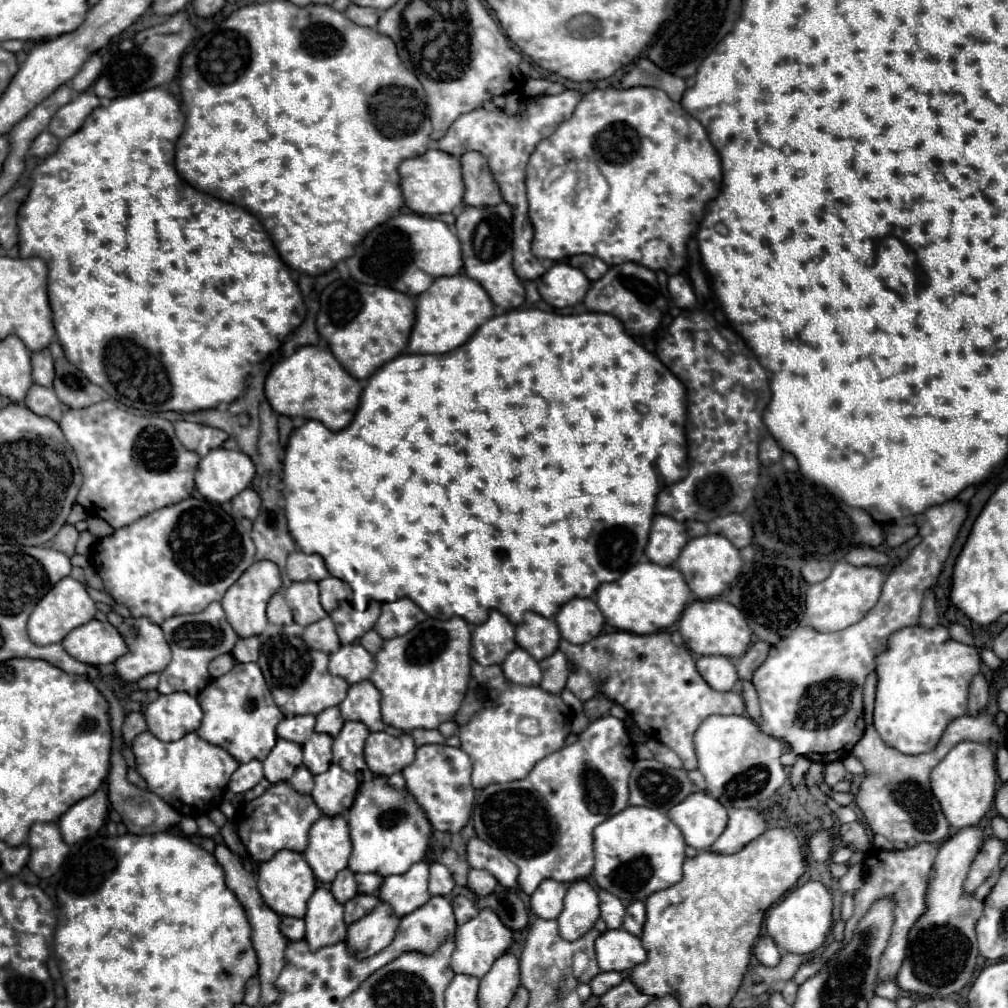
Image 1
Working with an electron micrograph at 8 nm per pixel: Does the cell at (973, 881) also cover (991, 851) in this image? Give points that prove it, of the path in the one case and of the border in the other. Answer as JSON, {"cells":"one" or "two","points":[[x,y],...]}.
{"cells":"one","points":[[981,864]]}

